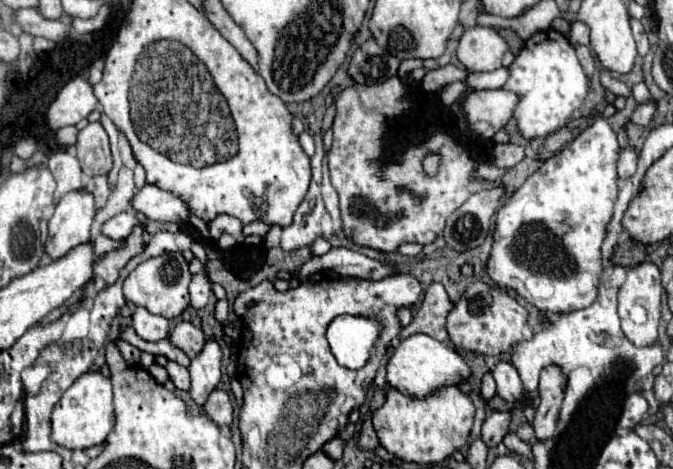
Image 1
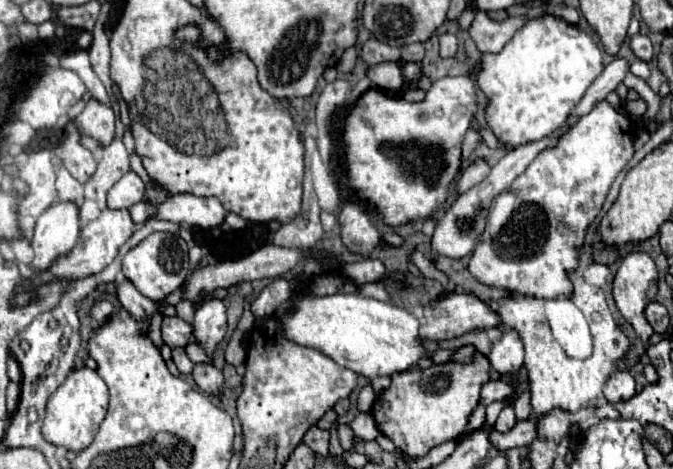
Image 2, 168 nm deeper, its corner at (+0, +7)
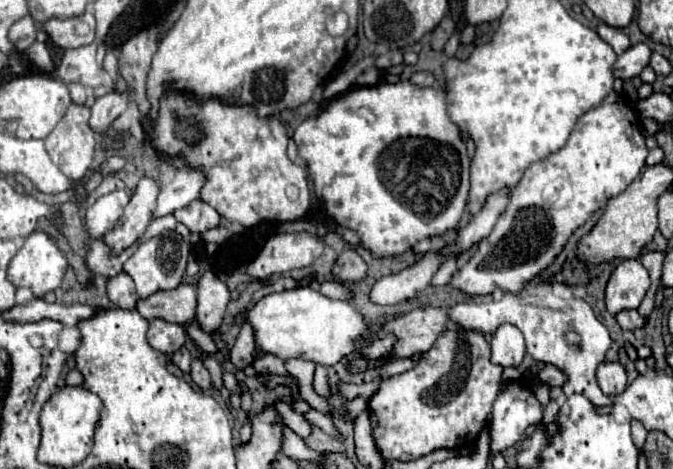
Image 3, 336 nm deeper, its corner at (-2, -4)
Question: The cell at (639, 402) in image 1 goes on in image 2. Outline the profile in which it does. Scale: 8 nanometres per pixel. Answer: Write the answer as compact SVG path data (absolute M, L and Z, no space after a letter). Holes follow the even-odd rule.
M616 372L606 388L604 388L604 396L608 398L610 404L618 404L624 400L630 400L632 396L636 396L636 382L632 378L630 372Z

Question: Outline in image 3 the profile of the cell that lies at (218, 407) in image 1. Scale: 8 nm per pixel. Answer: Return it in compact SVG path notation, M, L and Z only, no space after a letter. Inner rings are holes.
M192 359L192 369L190 369L190 377L192 381L202 387L202 389L208 389L212 385L212 379L210 379L210 373L208 369L204 367L202 359Z

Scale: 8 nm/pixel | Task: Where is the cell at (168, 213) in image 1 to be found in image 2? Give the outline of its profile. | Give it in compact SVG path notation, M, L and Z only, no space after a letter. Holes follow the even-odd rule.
M130 170L108 192L108 208L112 208L112 210L130 208L130 206L142 202L144 194L146 194L146 184L142 182L142 178L136 172Z

